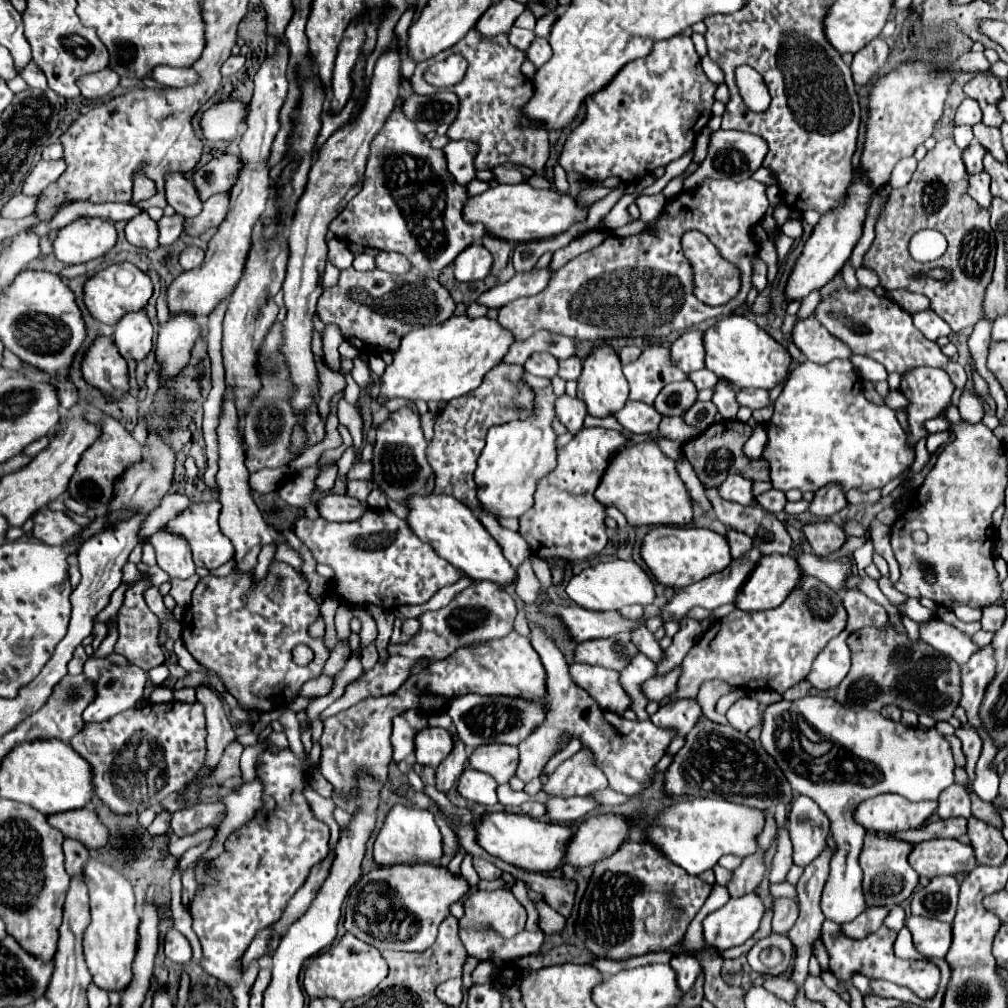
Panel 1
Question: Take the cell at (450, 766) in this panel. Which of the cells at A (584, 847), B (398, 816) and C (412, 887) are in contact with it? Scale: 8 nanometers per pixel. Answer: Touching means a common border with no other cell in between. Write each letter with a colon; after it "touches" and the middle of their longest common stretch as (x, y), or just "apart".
A: apart
B: apart
C: apart

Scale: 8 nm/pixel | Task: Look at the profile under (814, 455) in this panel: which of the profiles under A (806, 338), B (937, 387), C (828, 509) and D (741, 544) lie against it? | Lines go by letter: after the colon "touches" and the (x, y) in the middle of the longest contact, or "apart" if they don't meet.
A: touches (827, 362)
B: touches (908, 441)
C: touches (832, 483)
D: apart

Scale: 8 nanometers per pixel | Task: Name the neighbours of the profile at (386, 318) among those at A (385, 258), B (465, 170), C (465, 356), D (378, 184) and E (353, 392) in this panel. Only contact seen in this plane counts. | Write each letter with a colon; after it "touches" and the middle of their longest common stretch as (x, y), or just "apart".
A: touches (393, 273)
B: apart
C: touches (420, 327)
D: touches (422, 272)
E: apart

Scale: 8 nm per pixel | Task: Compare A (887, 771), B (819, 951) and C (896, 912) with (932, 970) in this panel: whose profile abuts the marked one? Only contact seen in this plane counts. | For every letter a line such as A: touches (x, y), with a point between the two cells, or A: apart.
A: touches (833, 921)
B: touches (827, 953)
C: touches (889, 927)

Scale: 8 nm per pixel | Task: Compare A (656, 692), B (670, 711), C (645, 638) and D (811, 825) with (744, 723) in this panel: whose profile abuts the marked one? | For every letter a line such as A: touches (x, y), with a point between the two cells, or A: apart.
A: apart
B: apart
C: apart
D: apart

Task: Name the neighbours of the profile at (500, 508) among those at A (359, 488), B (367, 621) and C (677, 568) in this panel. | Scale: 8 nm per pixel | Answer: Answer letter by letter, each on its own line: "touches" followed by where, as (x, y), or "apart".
A: apart
B: apart
C: apart

